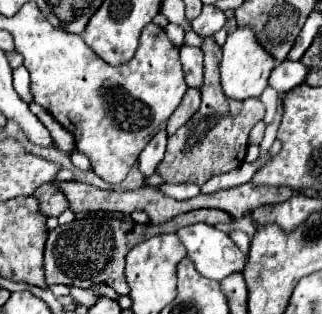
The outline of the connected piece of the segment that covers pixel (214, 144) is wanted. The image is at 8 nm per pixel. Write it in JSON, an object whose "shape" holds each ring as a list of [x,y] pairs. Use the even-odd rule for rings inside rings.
{"shape":[[[202,38],[202,52],[204,52],[202,104],[196,110],[196,114],[182,128],[178,128],[174,136],[168,138],[166,156],[156,168],[156,174],[160,174],[162,180],[168,184],[190,182],[202,186],[212,176],[236,170],[246,158],[250,128],[264,118],[264,104],[258,98],[238,102],[228,100],[220,92],[218,64],[222,58],[222,48],[214,42],[214,38]]]}

